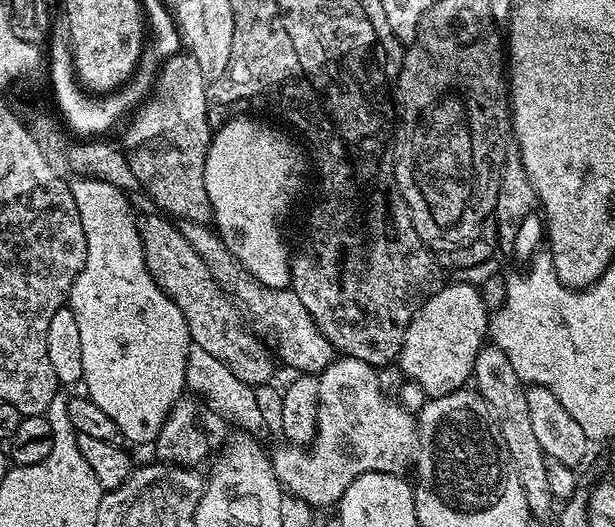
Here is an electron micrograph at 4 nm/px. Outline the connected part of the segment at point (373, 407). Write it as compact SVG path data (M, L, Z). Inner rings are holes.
M337 357L318 374L321 385L319 402L319 428L315 439L304 449L294 445L282 445L270 452L271 467L279 479L279 485L288 496L294 497L312 509L338 504L349 485L365 473L404 474L407 466L414 464L419 450L419 424L416 416L403 407L387 407L388 396L378 384L379 371L363 360Z

